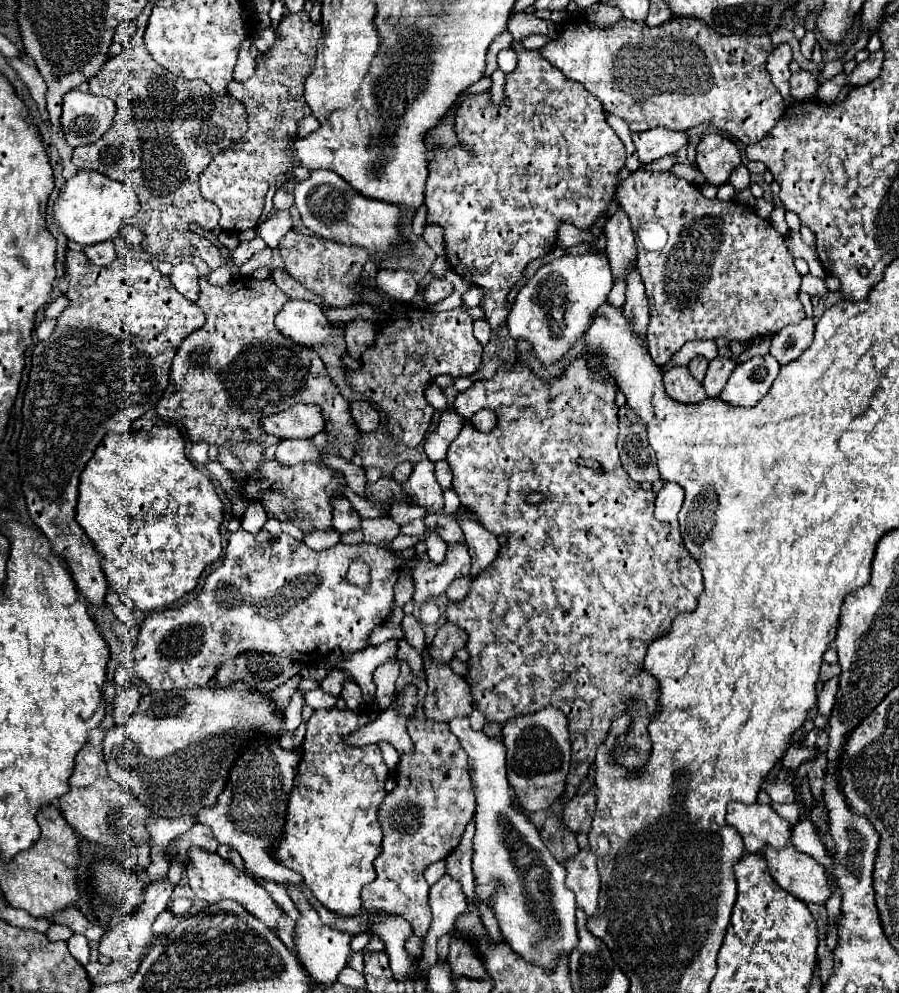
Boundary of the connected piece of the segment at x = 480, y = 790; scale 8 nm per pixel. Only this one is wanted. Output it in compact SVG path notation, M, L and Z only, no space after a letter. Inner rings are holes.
M467 716L453 718L449 728L467 752L471 784L477 796L473 838L475 882L485 884L489 880L501 880L501 890L497 890L491 898L491 906L503 940L529 962L553 968L557 958L563 954L569 956L573 944L577 944L575 896L565 886L565 868L551 856L539 838L537 828L513 802L513 790L507 782L505 770L503 738L491 738L485 732L475 732L469 726ZM541 900L545 900L543 908L539 908Z

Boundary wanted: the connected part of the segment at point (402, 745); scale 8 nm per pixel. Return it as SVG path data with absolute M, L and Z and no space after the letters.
M415 686L405 688L405 692L399 694L393 706L383 710L373 724L365 724L363 728L349 734L345 744L365 746L365 744L377 744L381 740L387 740L389 744L395 746L397 752L413 752L413 742L405 730L405 720L409 720L409 716L413 714L415 696L417 696Z

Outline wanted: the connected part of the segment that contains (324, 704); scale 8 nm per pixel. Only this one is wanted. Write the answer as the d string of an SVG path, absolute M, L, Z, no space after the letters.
M315 688L315 690L309 690L305 694L305 704L309 704L311 708L335 708L337 702L339 702L341 696L331 696L327 692L323 692L321 688Z

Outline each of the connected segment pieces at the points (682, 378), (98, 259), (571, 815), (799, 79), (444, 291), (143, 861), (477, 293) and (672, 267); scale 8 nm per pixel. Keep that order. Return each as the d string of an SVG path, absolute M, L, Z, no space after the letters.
M675 366L669 372L665 372L663 386L673 400L683 404L699 404L707 398L705 388L701 386L701 382L693 380L687 366Z
M101 242L101 244L95 244L95 246L87 246L87 248L83 248L83 252L97 266L107 266L115 258L115 248L113 248L111 242Z
M579 792L571 800L565 802L563 810L563 822L577 834L579 830L589 832L591 828L591 818L595 814L595 792Z
M805 70L791 74L791 96L795 100L805 100L817 93L817 78Z
M445 278L431 280L431 284L425 288L425 302L427 304L435 304L435 302L447 298L451 292L453 292L453 284L447 282Z
M142 845L137 848L138 852L138 863L132 869L133 872L137 872L137 874L142 873L145 871L151 860L150 860L150 846L149 845Z
M471 286L463 296L463 306L465 308L473 308L473 306L479 306L481 304L481 298L483 298L483 290L479 286Z
M639 168L637 172L633 172L617 190L617 202L619 206L625 210L629 222L631 222L631 228L637 236L637 230L641 224L645 222L659 222L667 232L669 232L669 240L665 244L663 250L657 250L657 252L649 252L645 250L643 246L639 246L639 258L637 258L637 268L639 268L639 274L643 278L643 284L645 284L645 290L647 290L647 298L649 298L649 310L651 310L651 322L649 322L649 354L653 358L653 362L657 366L665 364L685 342L689 340L713 340L713 338L725 338L727 342L745 342L745 340L753 340L757 336L765 336L765 334L771 334L775 330L781 330L783 326L787 324L797 324L805 318L805 310L803 310L803 304L799 302L799 286L801 286L801 278L799 278L799 272L795 270L793 266L793 256L791 252L787 250L787 244L785 244L785 236L781 236L771 224L769 220L761 218L755 214L755 210L751 206L743 206L735 200L729 200L729 202L723 202L723 200L707 200L699 188L695 184L689 184L685 178L679 178L671 172L649 172L645 168Z

